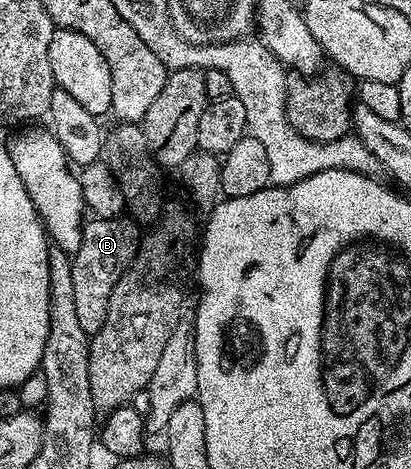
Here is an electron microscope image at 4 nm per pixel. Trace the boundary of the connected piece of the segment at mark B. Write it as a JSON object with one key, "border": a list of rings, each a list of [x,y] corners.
{"border":[[[123,215],[91,219],[84,224],[81,247],[71,257],[73,303],[77,303],[77,320],[84,335],[94,335],[105,327],[109,295],[135,258],[140,240],[140,226]]]}

